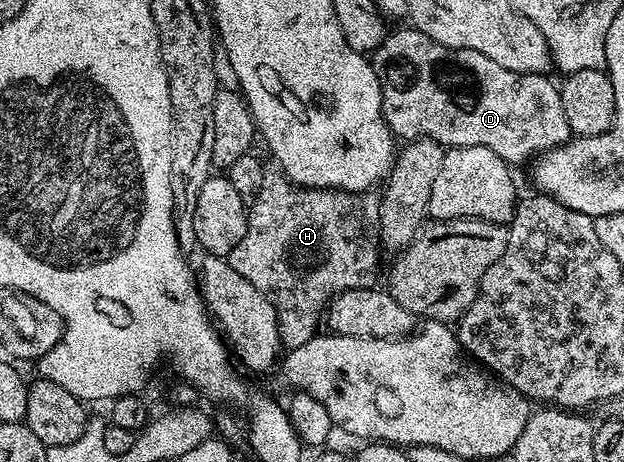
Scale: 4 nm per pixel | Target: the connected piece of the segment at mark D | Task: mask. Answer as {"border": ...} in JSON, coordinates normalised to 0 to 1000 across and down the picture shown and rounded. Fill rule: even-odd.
{"border":[[[646,54],[641,67],[628,65],[615,84],[614,95],[603,102],[593,121],[598,149],[604,158],[604,175],[611,175],[611,210],[614,212],[614,260],[620,264],[620,277],[627,281],[628,292],[646,305],[662,301],[692,301],[708,314],[710,320],[720,318],[750,318],[752,314],[771,314],[777,323],[790,323],[796,340],[803,340],[811,353],[830,357],[846,344],[856,346],[873,327],[883,327],[889,318],[901,318],[910,301],[917,299],[912,279],[912,262],[905,262],[905,234],[899,227],[899,201],[893,180],[877,171],[875,160],[867,162],[837,162],[822,149],[809,149],[809,141],[796,141],[796,132],[784,132],[777,115],[758,115],[758,106],[732,106],[731,102],[715,102],[694,80],[665,65],[663,56]]]}

